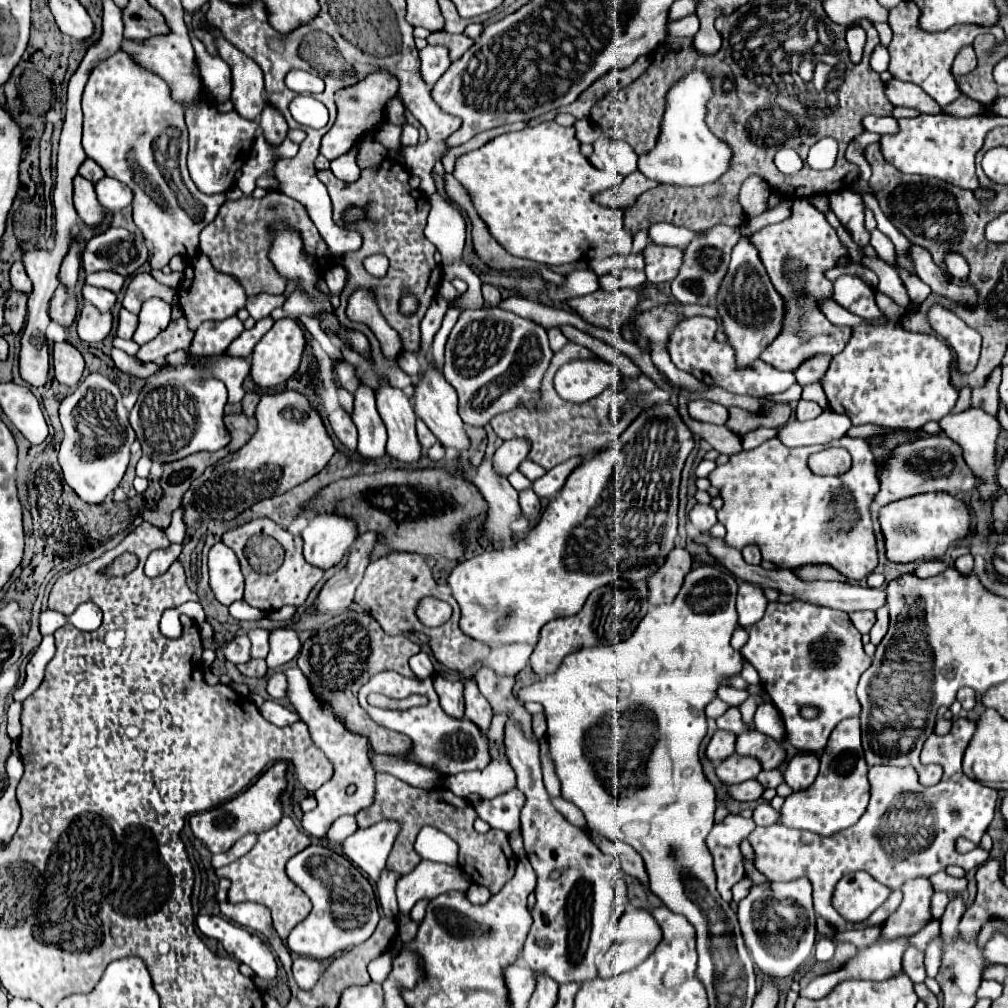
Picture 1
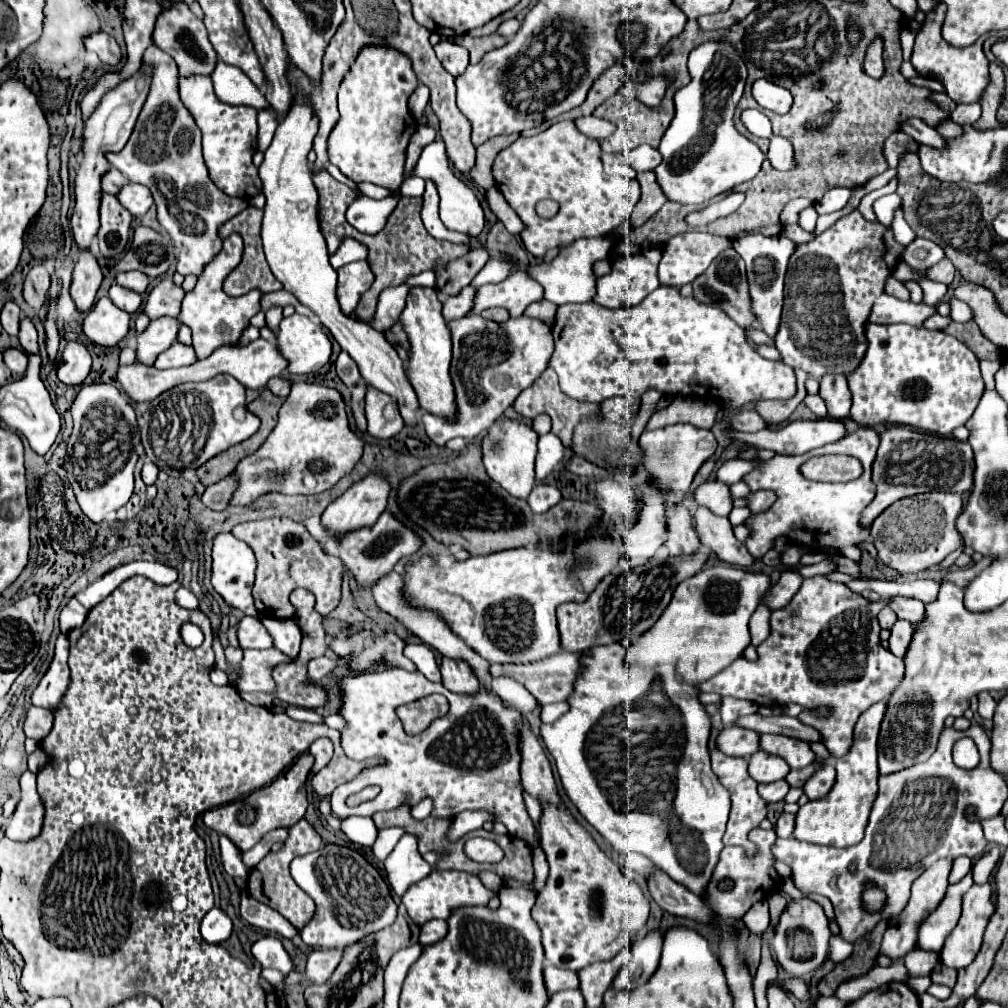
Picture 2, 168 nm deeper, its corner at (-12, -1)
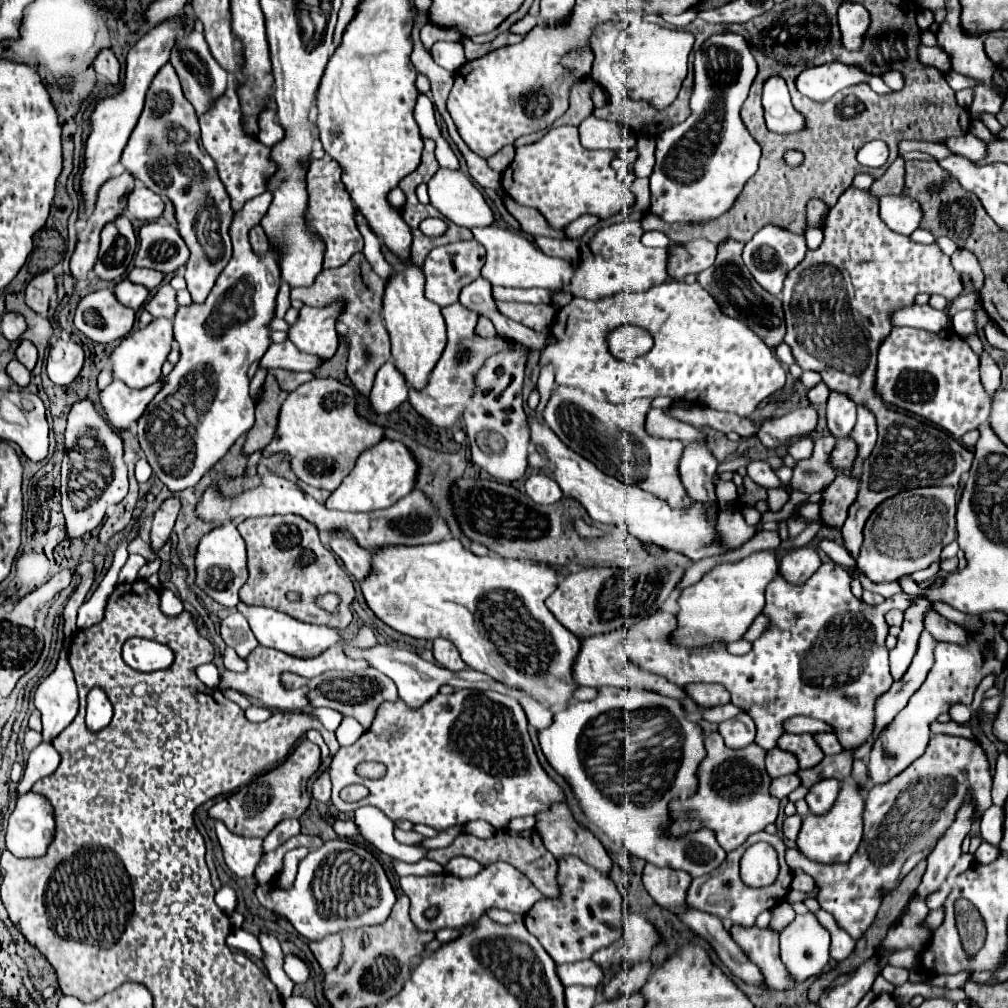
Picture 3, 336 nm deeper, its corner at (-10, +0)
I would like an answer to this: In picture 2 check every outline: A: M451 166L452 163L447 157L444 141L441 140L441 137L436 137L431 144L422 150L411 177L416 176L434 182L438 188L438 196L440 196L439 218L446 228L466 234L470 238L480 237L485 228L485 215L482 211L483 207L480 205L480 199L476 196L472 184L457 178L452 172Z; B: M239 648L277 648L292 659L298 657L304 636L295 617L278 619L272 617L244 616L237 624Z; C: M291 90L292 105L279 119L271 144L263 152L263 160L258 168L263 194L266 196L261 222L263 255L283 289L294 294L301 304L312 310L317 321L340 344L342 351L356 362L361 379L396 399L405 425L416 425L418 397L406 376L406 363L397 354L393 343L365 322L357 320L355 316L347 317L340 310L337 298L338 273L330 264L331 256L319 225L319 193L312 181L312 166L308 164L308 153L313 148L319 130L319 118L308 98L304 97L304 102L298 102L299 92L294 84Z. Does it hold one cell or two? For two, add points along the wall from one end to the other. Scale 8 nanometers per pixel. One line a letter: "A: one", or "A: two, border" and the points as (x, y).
A: one
B: two, border (259, 617), (258, 619), (271, 638), (273, 646)
C: one

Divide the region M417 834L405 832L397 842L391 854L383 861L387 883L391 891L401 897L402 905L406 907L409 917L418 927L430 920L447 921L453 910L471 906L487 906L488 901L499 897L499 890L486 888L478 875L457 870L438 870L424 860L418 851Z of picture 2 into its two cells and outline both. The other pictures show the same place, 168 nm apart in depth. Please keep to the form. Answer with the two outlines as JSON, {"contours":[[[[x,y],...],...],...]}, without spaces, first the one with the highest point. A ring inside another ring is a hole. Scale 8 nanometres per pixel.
{"contours":[[[[405,832],[391,854],[383,861],[391,891],[402,897],[412,883],[427,878],[433,866],[418,851],[417,834]]],[[[433,868],[427,878],[423,878],[409,886],[409,890],[401,897],[402,905],[406,907],[409,917],[418,927],[421,927],[430,920],[440,919],[447,921],[453,910],[471,906],[487,906],[488,901],[499,897],[499,890],[486,888],[478,875],[457,870],[438,870]]]]}

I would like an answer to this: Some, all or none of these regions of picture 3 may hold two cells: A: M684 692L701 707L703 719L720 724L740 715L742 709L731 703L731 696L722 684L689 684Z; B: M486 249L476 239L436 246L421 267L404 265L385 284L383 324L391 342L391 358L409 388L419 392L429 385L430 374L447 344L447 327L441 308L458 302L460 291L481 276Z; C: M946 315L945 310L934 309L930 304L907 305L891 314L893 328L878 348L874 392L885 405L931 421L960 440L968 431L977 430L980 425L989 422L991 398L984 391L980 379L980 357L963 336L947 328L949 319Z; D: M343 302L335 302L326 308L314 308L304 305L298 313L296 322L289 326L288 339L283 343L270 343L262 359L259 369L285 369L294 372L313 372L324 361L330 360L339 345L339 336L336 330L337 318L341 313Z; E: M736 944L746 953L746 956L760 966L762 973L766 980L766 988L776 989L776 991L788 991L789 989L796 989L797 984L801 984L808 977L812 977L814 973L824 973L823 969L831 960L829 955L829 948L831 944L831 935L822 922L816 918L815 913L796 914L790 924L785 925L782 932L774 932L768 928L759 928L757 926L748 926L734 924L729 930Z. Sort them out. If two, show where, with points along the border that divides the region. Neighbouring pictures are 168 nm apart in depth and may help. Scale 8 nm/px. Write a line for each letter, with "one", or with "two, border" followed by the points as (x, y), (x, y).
A: two, border (730, 702), (709, 707), (702, 711)
B: two, border (421, 267), (424, 275), (424, 295), (441, 307)
C: two, border (893, 326), (906, 325), (933, 331), (946, 328)
D: two, border (288, 338), (299, 351), (314, 355), (323, 361)
E: two, border (779, 932), (778, 951), (780, 960), (797, 983)

